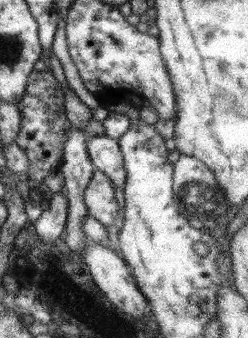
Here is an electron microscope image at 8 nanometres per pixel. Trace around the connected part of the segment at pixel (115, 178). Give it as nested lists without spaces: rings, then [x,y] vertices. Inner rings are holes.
[[[106,135],[88,138],[86,144],[95,169],[102,171],[109,177],[111,184],[121,198],[126,181],[126,171],[120,145]]]

